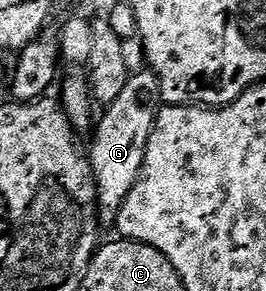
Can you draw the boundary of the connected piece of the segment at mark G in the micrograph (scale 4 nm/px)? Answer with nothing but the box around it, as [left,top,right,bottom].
[90,68,162,228]

